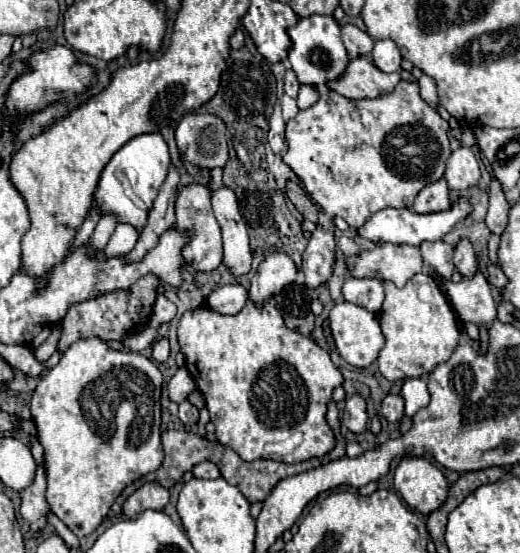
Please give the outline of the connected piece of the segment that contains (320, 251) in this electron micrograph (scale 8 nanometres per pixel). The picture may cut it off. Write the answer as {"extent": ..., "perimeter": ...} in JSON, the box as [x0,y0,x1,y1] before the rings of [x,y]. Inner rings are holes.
{"extent":[301,227,335,289],"perimeter":[[[317,227],[303,253],[301,271],[305,275],[305,285],[309,289],[317,289],[319,285],[327,283],[327,279],[331,277],[333,261],[335,261],[333,231],[321,231],[321,227]]]}

